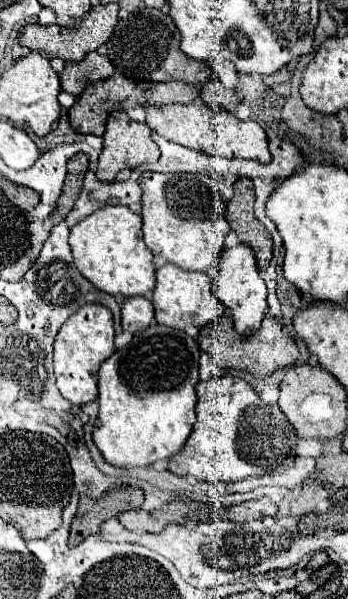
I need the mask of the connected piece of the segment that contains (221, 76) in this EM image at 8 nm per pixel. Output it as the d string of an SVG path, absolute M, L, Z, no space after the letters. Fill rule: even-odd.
M214 62L214 74L216 78L222 82L224 88L234 88L238 84L238 72L234 68L234 64L230 62Z

